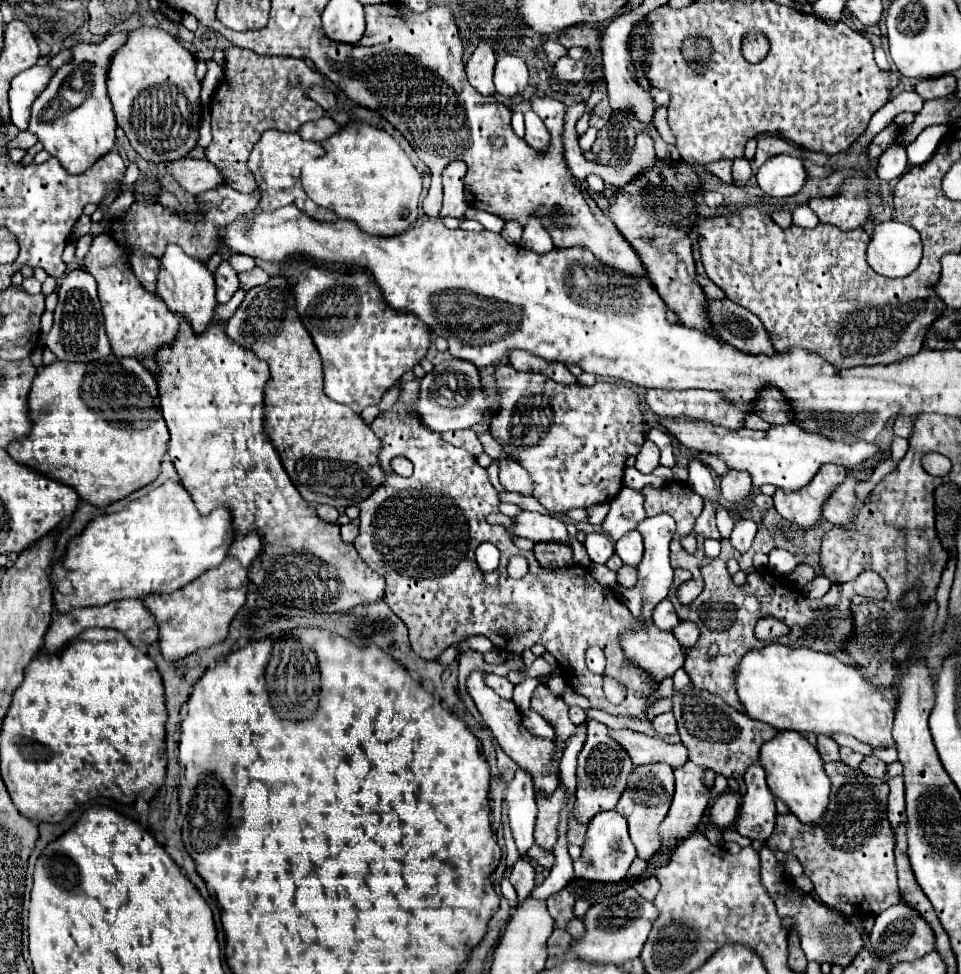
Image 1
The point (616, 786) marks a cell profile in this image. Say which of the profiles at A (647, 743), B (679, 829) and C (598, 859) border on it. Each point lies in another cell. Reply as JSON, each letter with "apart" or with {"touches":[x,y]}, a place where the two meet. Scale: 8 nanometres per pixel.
{"A":{"touches":[621,746]},"B":"apart","C":{"touches":[600,812]}}

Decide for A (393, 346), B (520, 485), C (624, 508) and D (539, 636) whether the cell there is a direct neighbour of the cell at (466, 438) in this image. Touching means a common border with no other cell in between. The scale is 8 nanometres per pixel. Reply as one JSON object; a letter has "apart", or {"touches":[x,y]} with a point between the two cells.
{"A":"apart","B":"apart","C":"apart","D":{"touches":[457,446]}}

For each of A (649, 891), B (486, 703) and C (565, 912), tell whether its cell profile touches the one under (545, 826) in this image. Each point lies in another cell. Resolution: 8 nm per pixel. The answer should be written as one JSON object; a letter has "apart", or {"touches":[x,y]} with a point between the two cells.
{"A":"apart","B":{"touches":[550,794]},"C":"apart"}

